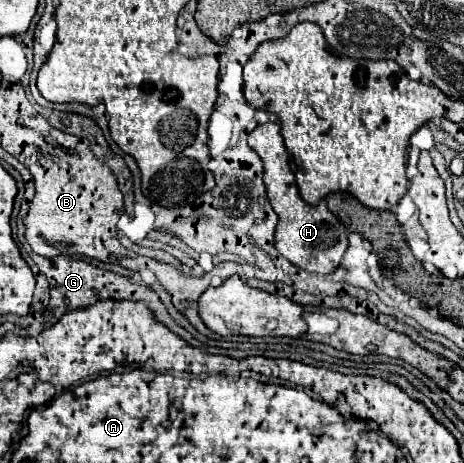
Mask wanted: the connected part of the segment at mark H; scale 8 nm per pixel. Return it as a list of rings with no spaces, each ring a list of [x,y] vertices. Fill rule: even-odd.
[[[267,122],[263,126],[257,126],[249,134],[249,146],[263,160],[263,182],[267,188],[267,198],[279,216],[279,224],[275,228],[275,248],[293,266],[297,266],[305,272],[331,274],[339,266],[341,256],[349,246],[345,226],[329,212],[325,200],[321,200],[319,206],[309,206],[299,196],[291,166],[289,166],[289,154],[287,154],[287,148],[283,144],[277,122]]]

